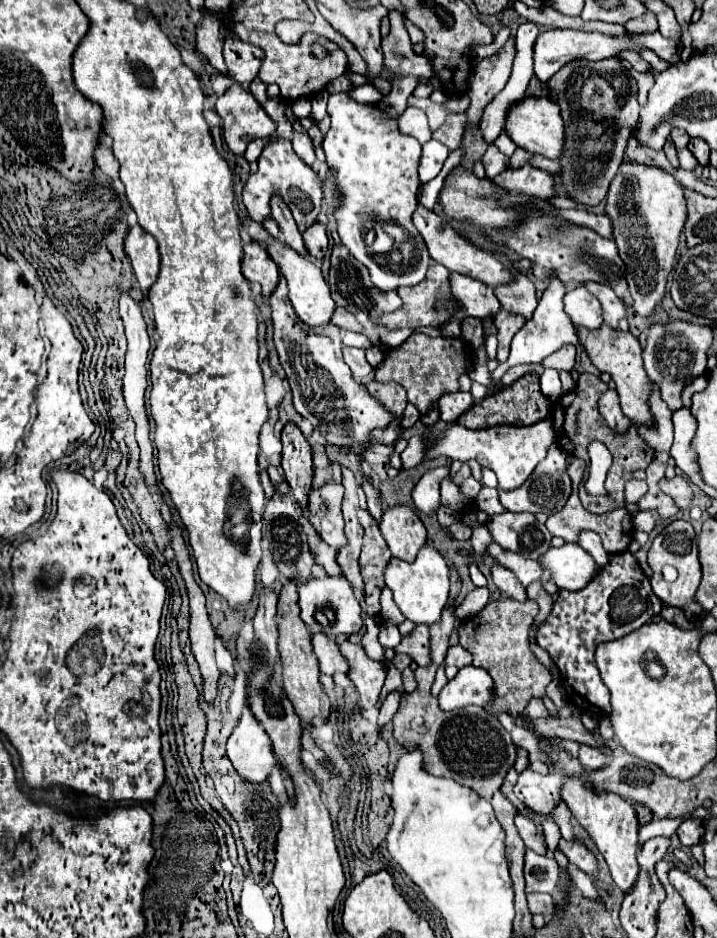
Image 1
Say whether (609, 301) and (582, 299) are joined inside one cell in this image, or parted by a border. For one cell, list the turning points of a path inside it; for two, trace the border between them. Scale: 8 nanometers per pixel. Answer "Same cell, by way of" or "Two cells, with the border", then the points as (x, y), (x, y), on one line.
Two cells, with the border (583, 284), (589, 290), (589, 293), (595, 295), (595, 297), (597, 297), (597, 299), (599, 300), (599, 303), (601, 303), (604, 322)

